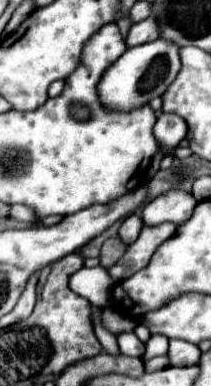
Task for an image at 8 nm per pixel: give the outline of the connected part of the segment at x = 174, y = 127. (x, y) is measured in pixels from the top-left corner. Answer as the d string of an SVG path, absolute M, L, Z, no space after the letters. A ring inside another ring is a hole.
M162 113L154 125L154 135L166 147L178 147L178 143L188 135L188 125L176 113Z

